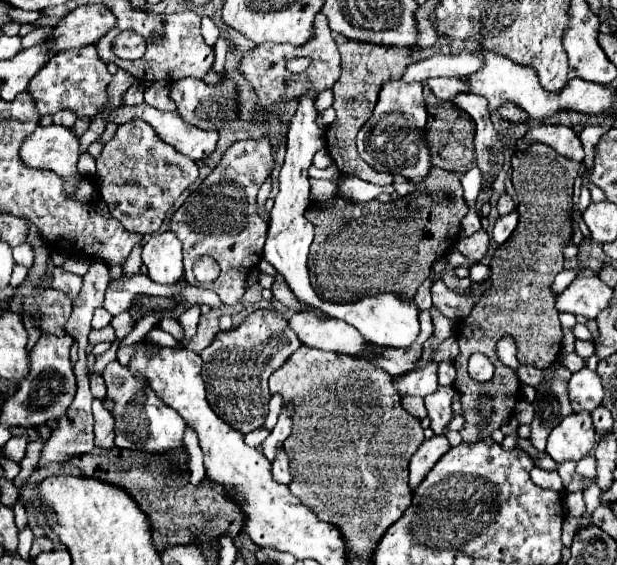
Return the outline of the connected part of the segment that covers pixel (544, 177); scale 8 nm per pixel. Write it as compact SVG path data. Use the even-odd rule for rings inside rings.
M533 143L527 151L515 151L511 155L513 187L517 191L517 213L519 225L505 245L499 245L489 267L491 277L487 283L491 291L475 305L471 315L459 325L457 341L459 355L453 361L457 379L453 387L459 391L465 409L465 429L461 431L463 441L473 443L491 435L491 423L485 423L479 415L473 415L479 395L499 397L499 427L513 415L519 397L519 379L513 369L505 367L495 351L495 345L503 337L513 337L519 349L519 363L547 369L553 365L561 351L561 323L555 309L555 295L551 293L553 277L563 269L563 247L571 241L571 211L573 211L573 183L577 177L579 163L565 159L543 143ZM473 353L485 353L495 365L495 375L487 383L473 381L467 373L467 359Z

